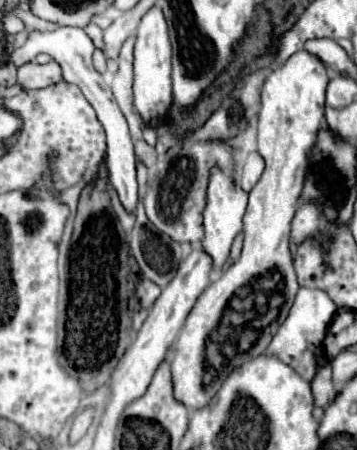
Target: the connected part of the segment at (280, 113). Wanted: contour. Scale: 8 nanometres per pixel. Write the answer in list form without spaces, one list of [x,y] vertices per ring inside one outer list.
[[[302,49],[274,67],[262,87],[258,153],[264,157],[266,169],[250,191],[242,255],[200,295],[172,351],[174,399],[188,409],[206,407],[234,367],[242,367],[246,359],[266,351],[300,289],[288,247],[290,221],[300,201],[308,153],[316,143],[318,131],[327,127],[324,98],[328,81],[326,65]]]

